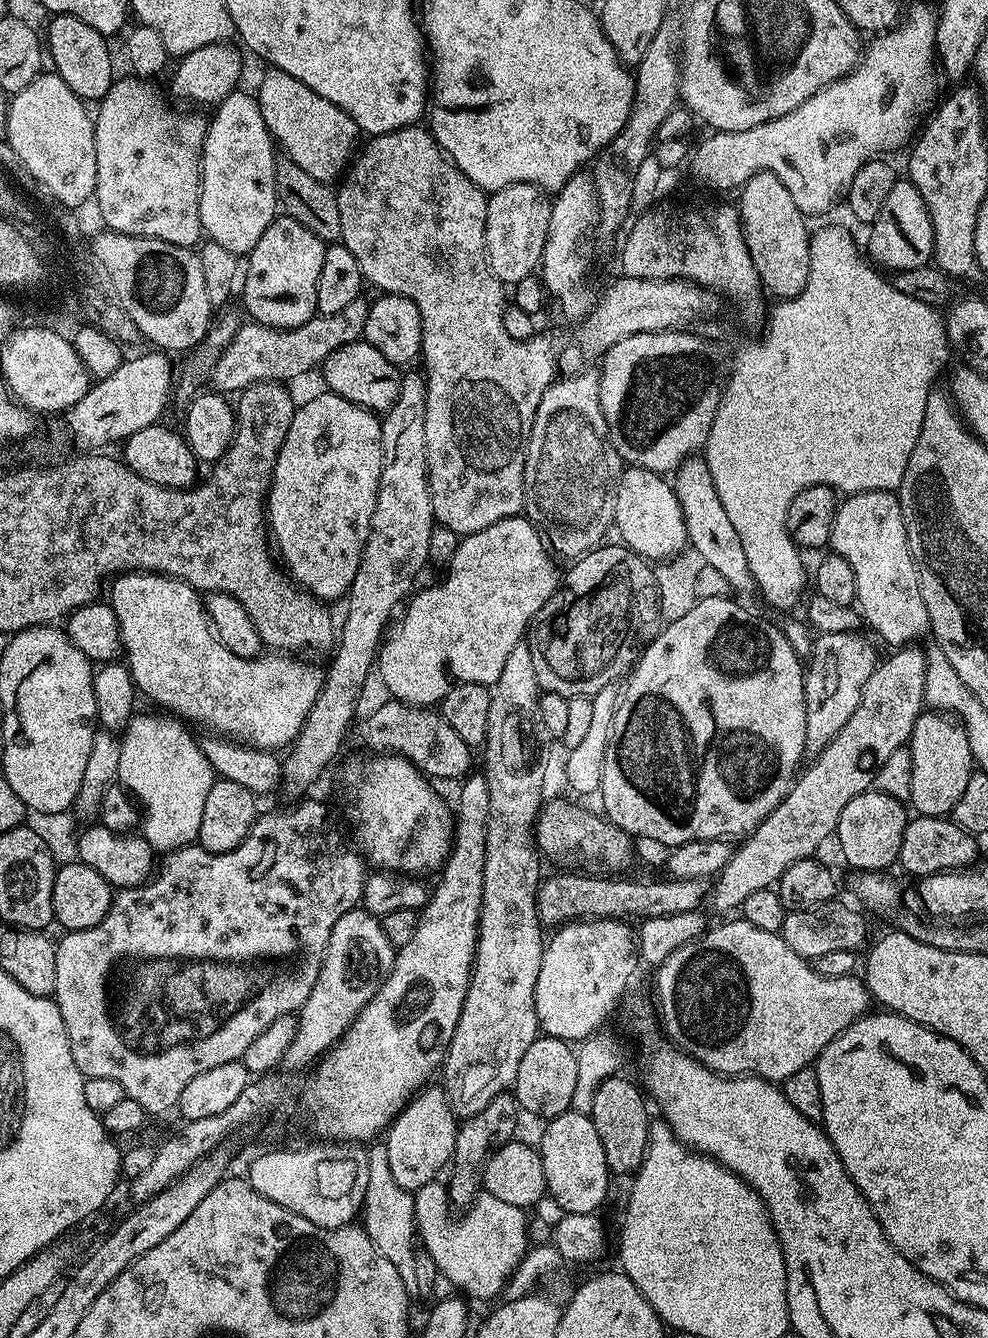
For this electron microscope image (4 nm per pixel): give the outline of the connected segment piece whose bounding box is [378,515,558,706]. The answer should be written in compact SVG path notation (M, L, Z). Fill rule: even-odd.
M523 515L494 522L494 526L472 532L459 542L444 581L417 591L407 601L408 609L406 604L400 624L393 623L387 629L386 639L378 649L380 680L391 699L413 706L439 705L449 690L444 676L453 676L451 679L461 684L493 685L510 650L525 639L540 607L556 593L558 572L556 576L553 557L540 529Z

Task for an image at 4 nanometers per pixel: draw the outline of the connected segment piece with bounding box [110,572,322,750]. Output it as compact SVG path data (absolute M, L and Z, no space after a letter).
M125 572L117 575L112 582L110 605L114 612L114 618L118 622L120 637L124 643L122 656L128 665L128 672L132 675L132 680L136 683L137 693L141 697L149 696L150 699L157 700L162 707L169 708L170 711L177 712L178 715L185 716L186 719L193 720L196 724L205 724L208 730L213 733L225 738L231 738L237 742L243 742L253 748L277 750L276 748L281 747L280 749L283 749L285 746L291 745L292 741L300 733L304 718L307 716L310 706L316 701L316 695L321 690L321 669L319 672L312 665L312 662L305 662L303 659L293 658L288 654L260 654L255 658L234 654L214 635L213 629L210 627L209 617L206 615L206 604L202 599L201 593L189 586L184 580L175 580L172 576L165 576L158 572Z

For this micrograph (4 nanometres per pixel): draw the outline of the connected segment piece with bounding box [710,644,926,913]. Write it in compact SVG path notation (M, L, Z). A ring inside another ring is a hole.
M907 645L897 649L892 656L888 657L885 661L884 659L877 665L875 671L872 672L870 678L867 680L866 686L862 690L862 698L858 702L858 710L854 710L854 714L850 714L850 722L846 722L846 726L842 726L842 730L838 730L838 734L834 734L834 738L829 742L819 754L811 761L812 764L808 769L805 767L803 771L797 775L792 788L786 794L786 798L782 798L780 805L765 818L760 825L754 829L752 832L747 833L743 837L742 843L744 845L741 848L737 847L732 853L732 860L729 864L722 869L719 876L715 877L713 886L710 888L710 902L712 898L712 904L720 912L732 912L735 913L742 905L746 902L746 898L750 898L750 894L754 894L754 890L762 890L763 888L773 887L779 881L781 874L786 871L792 863L796 860L806 860L817 855L816 847L823 842L824 839L831 837L835 833L836 827L838 826L838 818L842 818L842 810L846 810L846 802L850 802L850 798L854 798L858 794L869 791L874 784L874 776L871 771L867 772L864 769L864 756L873 756L876 762L890 758L890 754L894 754L894 750L905 747L908 741L912 738L912 731L916 725L916 719L919 718L922 709L925 707L924 694L925 694L925 654L921 647L915 645Z

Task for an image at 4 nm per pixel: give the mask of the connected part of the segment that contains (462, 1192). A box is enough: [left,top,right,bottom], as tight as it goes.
[446,1090,518,1206]

